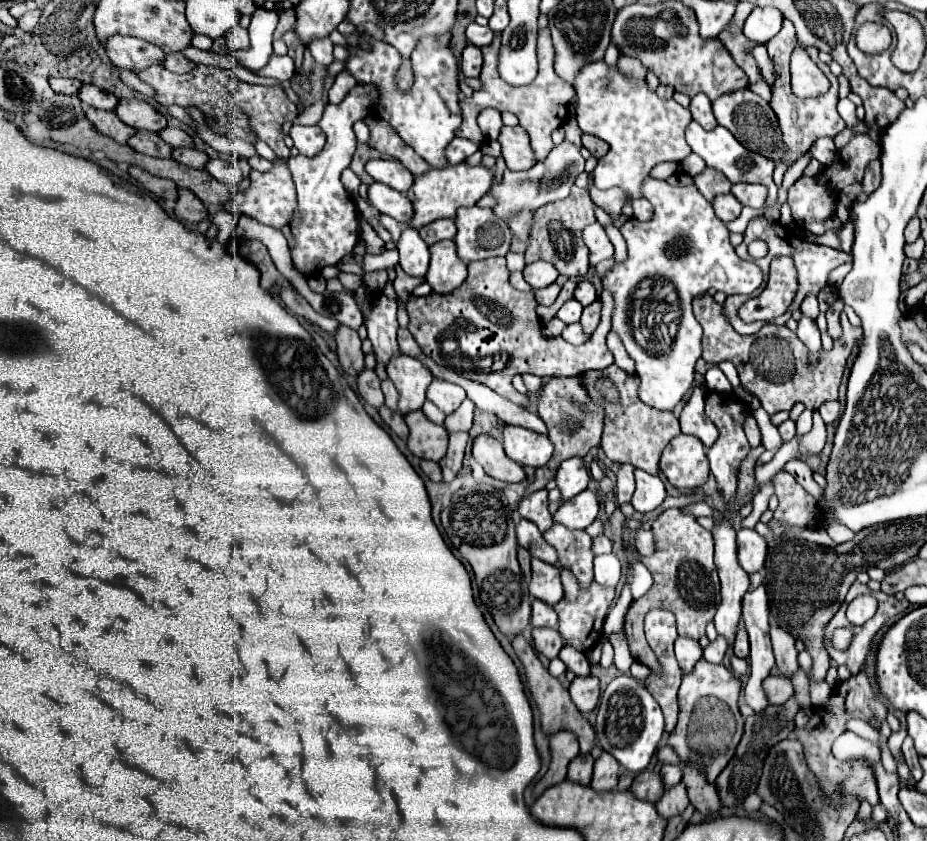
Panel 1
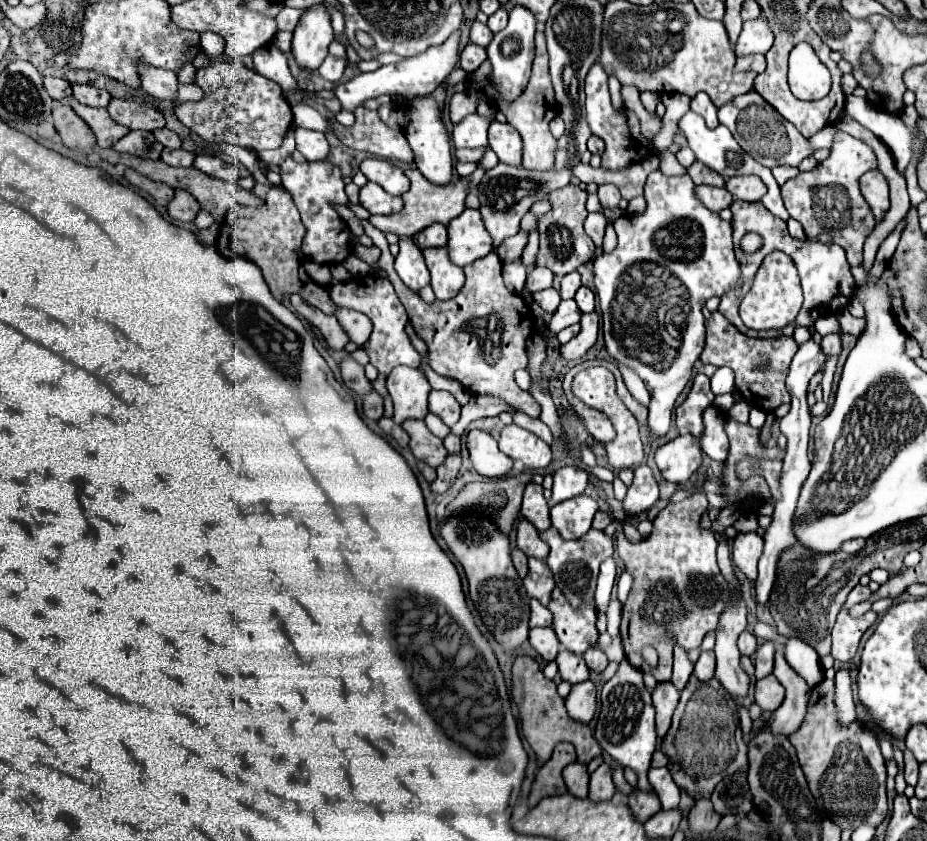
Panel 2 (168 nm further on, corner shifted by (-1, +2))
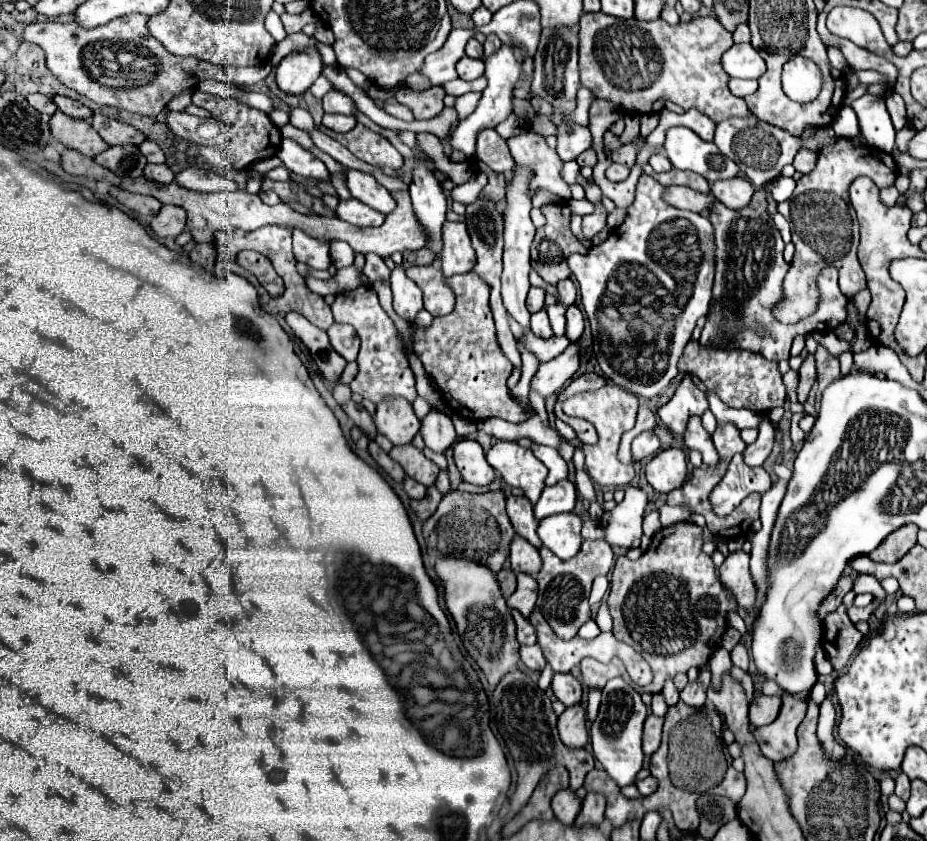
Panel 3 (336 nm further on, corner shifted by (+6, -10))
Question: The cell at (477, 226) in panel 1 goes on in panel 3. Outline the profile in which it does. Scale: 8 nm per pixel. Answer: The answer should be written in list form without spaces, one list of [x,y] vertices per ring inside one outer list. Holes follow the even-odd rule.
[[[444,222],[444,250],[440,256],[440,266],[446,278],[454,274],[464,274],[474,268],[476,252],[472,250],[470,236],[464,222]]]

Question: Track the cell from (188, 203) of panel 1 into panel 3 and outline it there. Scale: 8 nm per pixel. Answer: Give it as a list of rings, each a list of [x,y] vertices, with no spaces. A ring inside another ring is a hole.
[[[162,206],[162,210],[152,218],[150,228],[156,236],[176,238],[186,226],[186,210],[180,206]]]

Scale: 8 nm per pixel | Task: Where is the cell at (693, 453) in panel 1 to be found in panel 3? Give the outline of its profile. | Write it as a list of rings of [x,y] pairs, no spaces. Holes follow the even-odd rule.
[[[680,448],[660,450],[644,468],[650,486],[658,492],[668,494],[686,480],[686,454]]]

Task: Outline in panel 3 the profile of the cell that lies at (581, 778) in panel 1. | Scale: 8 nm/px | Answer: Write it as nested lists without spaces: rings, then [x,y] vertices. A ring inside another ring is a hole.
[[[560,790],[554,798],[552,798],[552,810],[558,822],[562,824],[574,824],[578,812],[582,808],[582,802],[576,798],[574,792],[570,790]]]

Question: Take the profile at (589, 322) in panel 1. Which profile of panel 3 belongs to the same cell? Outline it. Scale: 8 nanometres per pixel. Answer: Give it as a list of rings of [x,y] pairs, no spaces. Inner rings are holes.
[[[570,344],[558,358],[540,364],[538,372],[534,374],[530,388],[536,390],[544,400],[556,392],[560,392],[560,388],[564,386],[564,382],[568,382],[574,372],[580,366],[580,358],[578,358],[578,344]]]

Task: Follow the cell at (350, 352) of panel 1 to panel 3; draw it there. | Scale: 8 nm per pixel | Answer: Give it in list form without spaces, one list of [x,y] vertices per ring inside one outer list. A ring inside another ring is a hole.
[[[348,402],[342,406],[342,410],[348,414],[348,418],[370,438],[374,440],[376,438],[376,426],[374,426],[374,420],[372,416],[364,410],[362,404],[356,404],[356,402]]]

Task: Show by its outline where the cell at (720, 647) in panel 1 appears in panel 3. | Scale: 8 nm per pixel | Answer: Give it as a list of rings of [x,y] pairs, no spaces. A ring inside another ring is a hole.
[[[702,668],[700,670],[700,676],[694,684],[688,684],[682,692],[680,692],[680,700],[686,702],[688,706],[694,706],[694,708],[702,708],[704,702],[706,702],[706,686],[710,682],[710,668]]]

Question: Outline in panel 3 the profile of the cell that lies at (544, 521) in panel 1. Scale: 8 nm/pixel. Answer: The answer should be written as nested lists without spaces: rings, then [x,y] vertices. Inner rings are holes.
[[[508,496],[506,498],[506,510],[508,510],[508,518],[516,530],[518,536],[526,538],[532,546],[540,548],[542,542],[536,534],[538,528],[538,520],[532,514],[532,504],[526,496]]]

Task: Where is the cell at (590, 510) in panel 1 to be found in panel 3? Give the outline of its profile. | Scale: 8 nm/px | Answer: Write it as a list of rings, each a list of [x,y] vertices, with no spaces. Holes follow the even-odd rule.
[[[556,514],[552,518],[540,520],[538,536],[542,540],[542,546],[546,546],[558,558],[568,560],[580,550],[580,528],[582,520],[576,514]]]

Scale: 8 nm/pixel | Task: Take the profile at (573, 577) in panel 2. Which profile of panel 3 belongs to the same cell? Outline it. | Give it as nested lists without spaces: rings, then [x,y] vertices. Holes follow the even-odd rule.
[[[584,540],[580,552],[570,560],[560,560],[548,548],[540,548],[542,556],[542,570],[538,572],[538,602],[536,608],[544,614],[550,628],[556,632],[558,638],[570,640],[576,636],[578,628],[590,620],[590,606],[588,594],[596,576],[606,576],[614,564],[612,548],[604,540]]]

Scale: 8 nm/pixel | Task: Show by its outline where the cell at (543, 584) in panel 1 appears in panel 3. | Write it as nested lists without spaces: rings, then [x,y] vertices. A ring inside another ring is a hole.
[[[518,574],[518,588],[516,592],[506,600],[510,608],[516,608],[524,618],[528,618],[534,610],[538,598],[538,584],[532,576],[528,574]]]

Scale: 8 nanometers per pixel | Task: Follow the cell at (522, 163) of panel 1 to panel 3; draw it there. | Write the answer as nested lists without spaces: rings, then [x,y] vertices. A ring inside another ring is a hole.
[[[494,128],[482,130],[480,136],[476,136],[476,156],[494,172],[502,172],[502,174],[512,172],[514,162],[508,144]]]

